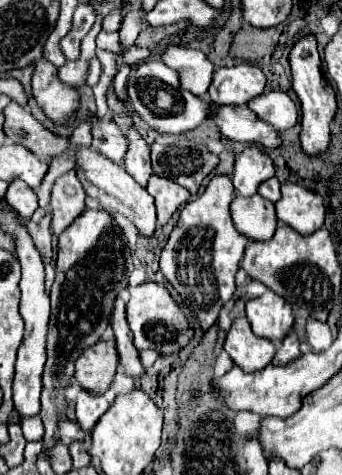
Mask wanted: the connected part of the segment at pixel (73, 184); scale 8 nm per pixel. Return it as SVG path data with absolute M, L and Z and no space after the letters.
M70 170L62 178L56 180L52 188L52 232L56 236L62 234L76 218L84 212L86 192L76 178L76 172Z

